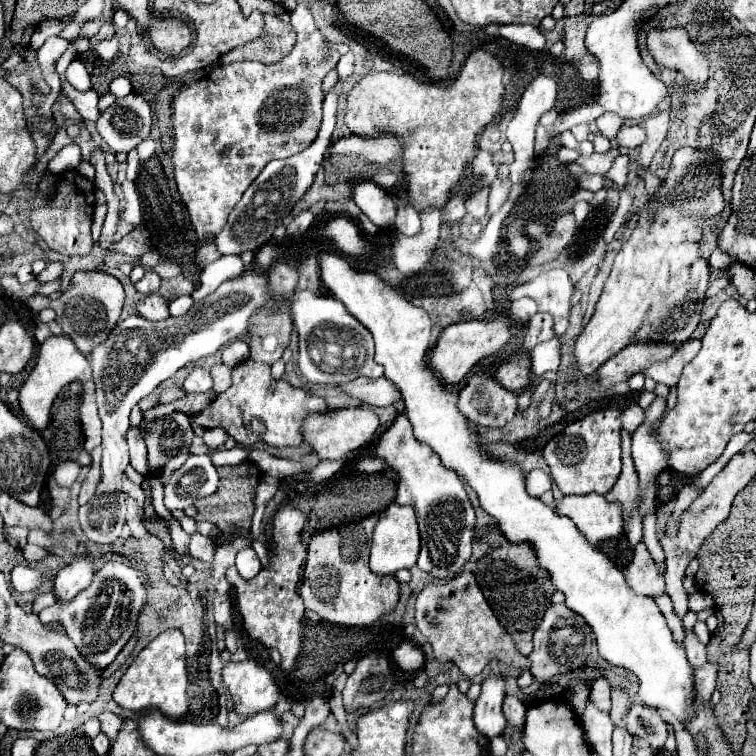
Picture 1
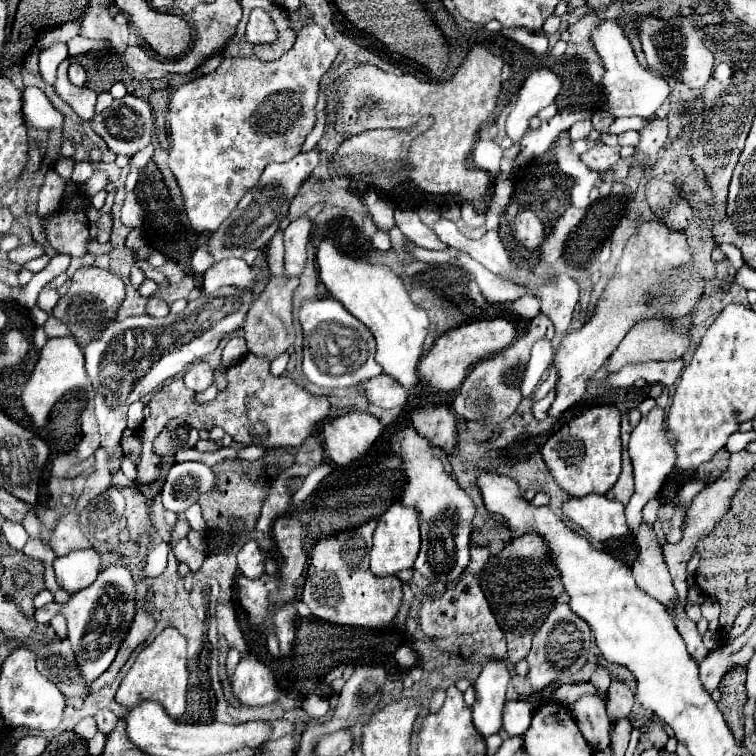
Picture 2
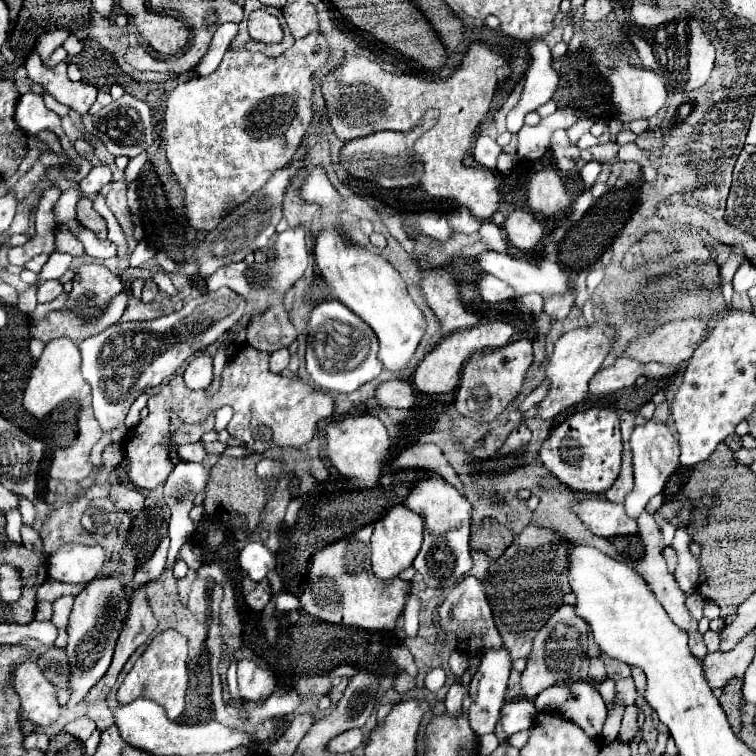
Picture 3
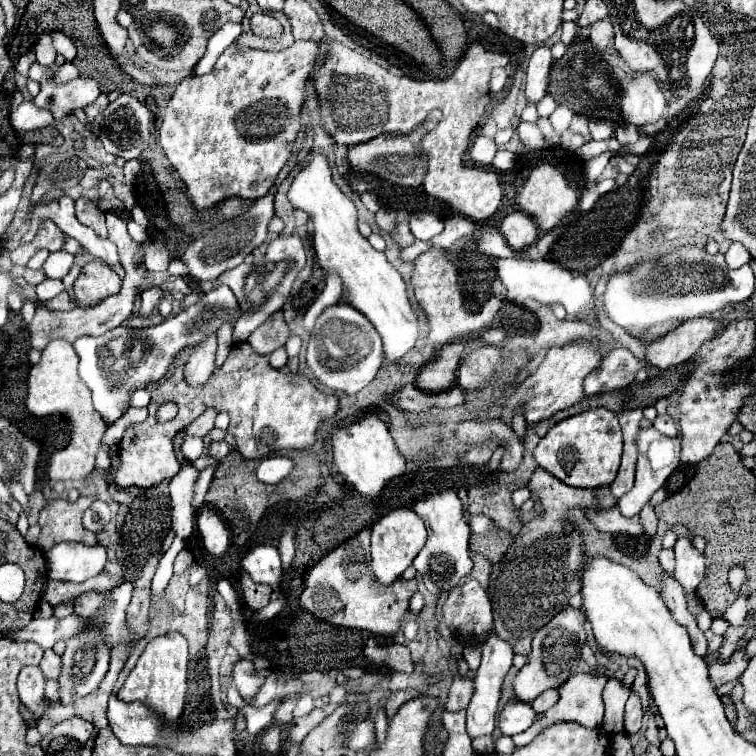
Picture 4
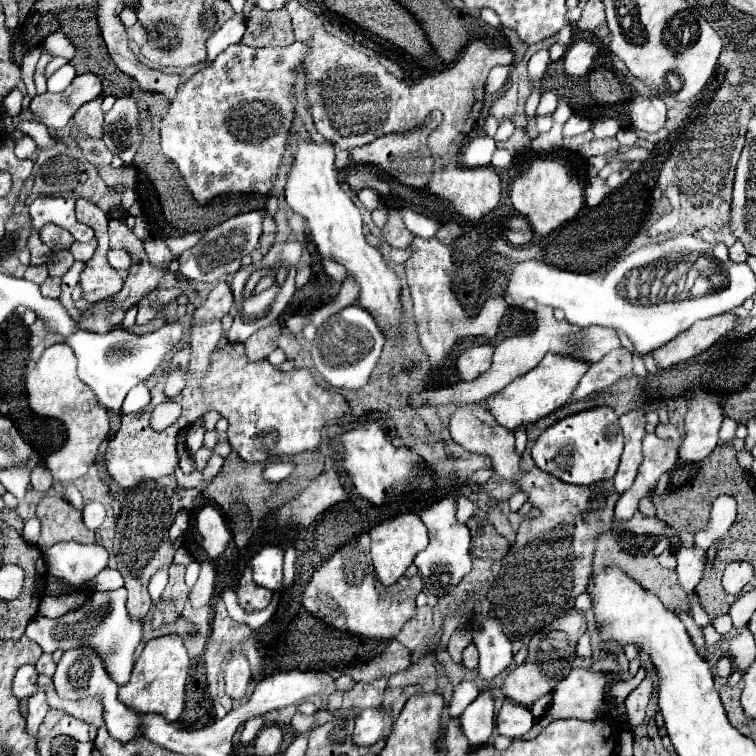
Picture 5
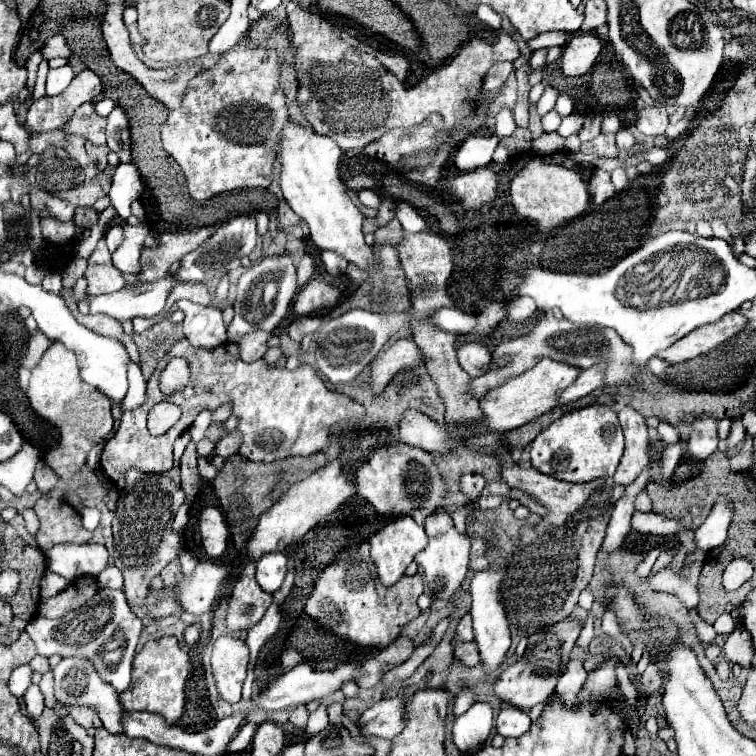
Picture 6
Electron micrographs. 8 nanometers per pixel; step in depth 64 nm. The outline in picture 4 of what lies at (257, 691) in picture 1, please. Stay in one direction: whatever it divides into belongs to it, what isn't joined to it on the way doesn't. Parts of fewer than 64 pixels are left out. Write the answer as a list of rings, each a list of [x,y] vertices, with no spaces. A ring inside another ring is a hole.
[[[238,660],[234,664],[232,680],[242,698],[252,698],[256,694],[256,688],[260,688],[262,684],[262,678],[254,674],[254,664],[250,660]]]

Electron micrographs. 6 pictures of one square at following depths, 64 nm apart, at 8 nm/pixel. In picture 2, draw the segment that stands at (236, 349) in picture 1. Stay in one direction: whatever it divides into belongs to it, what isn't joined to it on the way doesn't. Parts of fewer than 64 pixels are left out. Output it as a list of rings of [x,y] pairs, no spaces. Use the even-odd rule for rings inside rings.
[[[234,336],[226,346],[224,346],[224,352],[222,352],[222,364],[224,368],[232,366],[234,362],[238,362],[244,354],[248,352],[246,344],[244,344],[244,338],[242,336]]]

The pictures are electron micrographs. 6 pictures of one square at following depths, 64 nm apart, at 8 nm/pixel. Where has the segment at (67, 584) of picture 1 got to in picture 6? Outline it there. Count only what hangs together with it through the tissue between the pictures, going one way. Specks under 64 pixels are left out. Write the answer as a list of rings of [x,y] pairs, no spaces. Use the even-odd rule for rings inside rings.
[[[58,544],[56,548],[51,548],[46,552],[47,569],[64,576],[68,582],[80,578],[80,576],[98,576],[106,564],[108,564],[108,550],[102,544]]]

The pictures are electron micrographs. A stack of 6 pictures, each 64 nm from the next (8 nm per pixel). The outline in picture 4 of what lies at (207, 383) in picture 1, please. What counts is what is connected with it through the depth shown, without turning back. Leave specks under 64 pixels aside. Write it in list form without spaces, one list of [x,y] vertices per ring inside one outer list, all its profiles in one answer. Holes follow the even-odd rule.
[[[216,334],[204,336],[190,352],[190,358],[184,366],[184,378],[190,386],[200,386],[214,372],[216,358]]]

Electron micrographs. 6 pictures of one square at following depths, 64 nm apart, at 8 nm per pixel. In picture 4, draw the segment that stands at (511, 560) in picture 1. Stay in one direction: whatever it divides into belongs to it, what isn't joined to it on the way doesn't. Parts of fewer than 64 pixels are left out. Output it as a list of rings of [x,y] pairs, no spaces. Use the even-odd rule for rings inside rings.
[[[536,468],[530,476],[528,490],[542,504],[544,514],[522,526],[504,558],[492,566],[488,588],[494,612],[494,630],[500,638],[512,644],[516,654],[528,654],[532,636],[566,608],[570,596],[580,592],[580,568],[584,568],[588,556],[582,542],[584,534],[568,520],[570,510],[576,508],[586,514],[590,508],[610,510],[618,502],[608,486],[572,488],[542,468]]]

